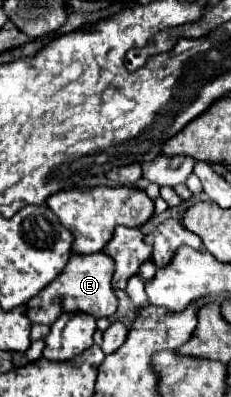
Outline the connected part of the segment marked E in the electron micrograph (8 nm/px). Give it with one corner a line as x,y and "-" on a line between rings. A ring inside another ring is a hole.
73,254
69,264
57,276
57,280
53,280
37,296
33,296
33,300
27,302
25,314
31,320
31,324
47,326
51,326
63,312
85,312
95,318
109,318
117,310
117,298
111,288
111,276
113,260
107,254

